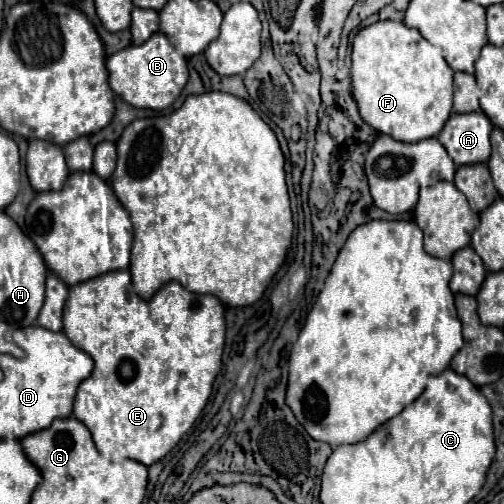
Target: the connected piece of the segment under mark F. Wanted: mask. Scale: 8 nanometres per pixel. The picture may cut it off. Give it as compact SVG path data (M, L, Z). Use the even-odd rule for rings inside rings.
M379 20L357 32L353 38L351 58L353 98L357 100L361 118L371 128L401 142L417 142L441 132L441 124L445 124L453 112L453 70L445 62L441 48L429 44L417 28L409 28L395 20Z

